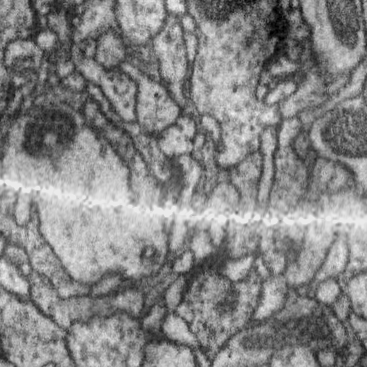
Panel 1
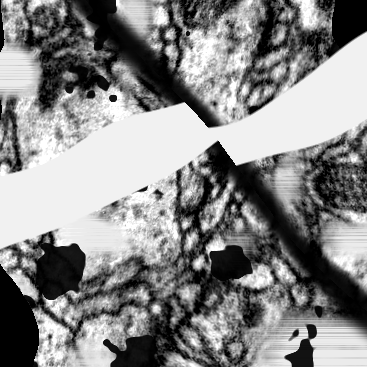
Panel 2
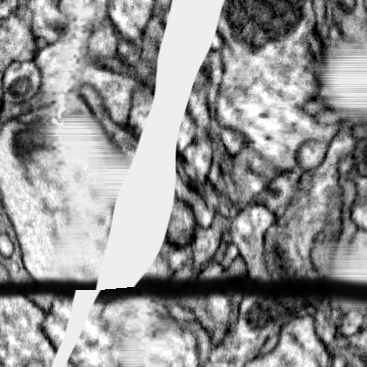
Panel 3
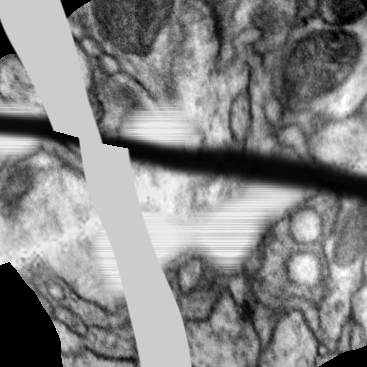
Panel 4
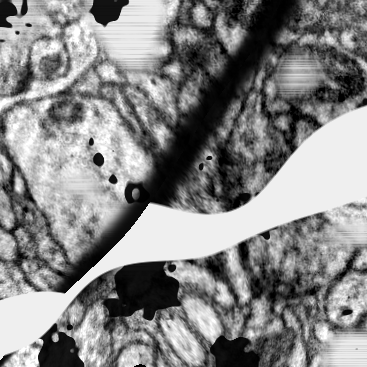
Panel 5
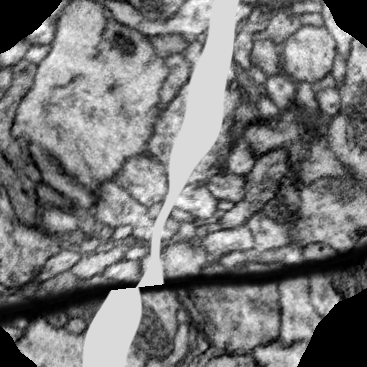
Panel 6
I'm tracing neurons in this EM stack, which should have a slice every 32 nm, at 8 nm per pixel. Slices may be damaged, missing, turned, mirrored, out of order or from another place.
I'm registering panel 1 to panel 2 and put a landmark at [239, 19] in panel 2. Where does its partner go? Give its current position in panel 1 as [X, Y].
[253, 27]

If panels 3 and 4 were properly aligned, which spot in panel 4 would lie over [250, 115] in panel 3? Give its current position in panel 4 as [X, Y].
[191, 108]

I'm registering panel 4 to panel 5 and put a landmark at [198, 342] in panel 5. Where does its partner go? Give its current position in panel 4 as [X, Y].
[312, 253]

